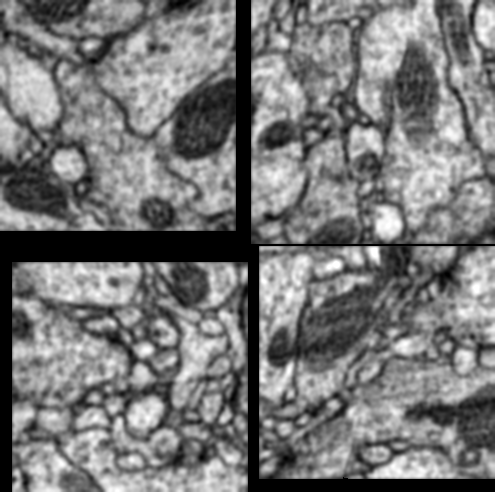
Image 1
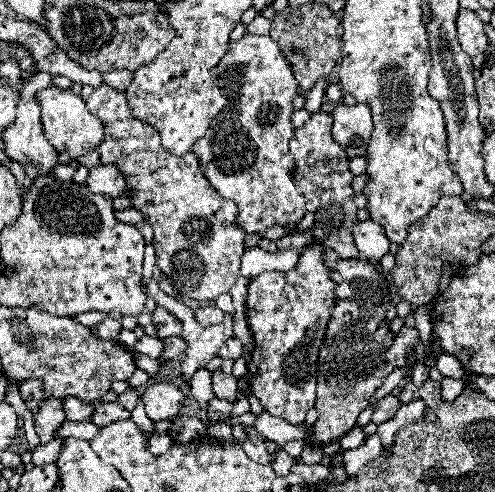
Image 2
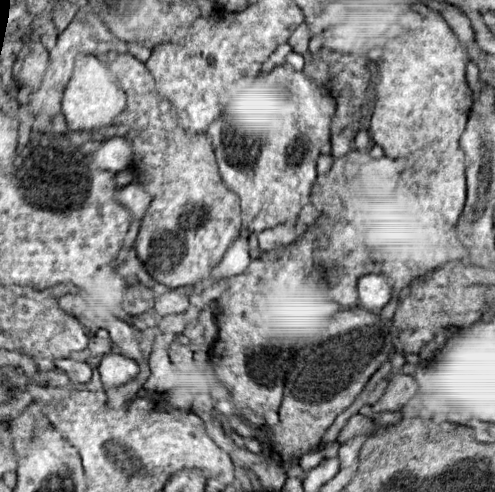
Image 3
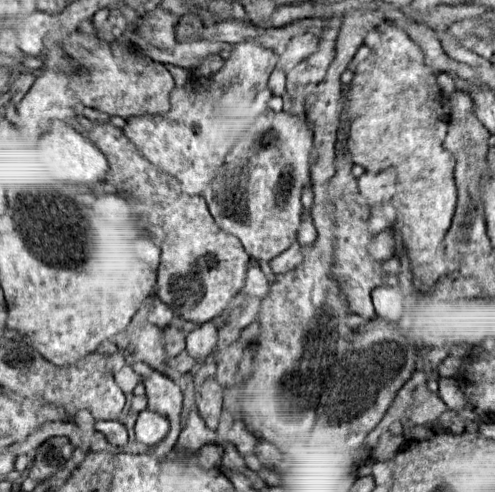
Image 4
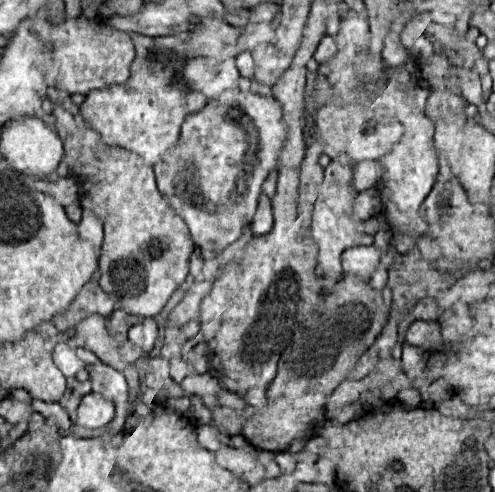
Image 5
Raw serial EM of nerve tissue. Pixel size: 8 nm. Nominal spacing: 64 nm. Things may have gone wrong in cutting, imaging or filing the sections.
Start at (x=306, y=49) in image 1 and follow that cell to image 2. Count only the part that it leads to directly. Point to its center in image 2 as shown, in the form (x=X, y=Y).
(x=308, y=35)

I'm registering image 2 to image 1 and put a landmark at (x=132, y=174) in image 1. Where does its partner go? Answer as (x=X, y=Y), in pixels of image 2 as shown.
(x=172, y=190)

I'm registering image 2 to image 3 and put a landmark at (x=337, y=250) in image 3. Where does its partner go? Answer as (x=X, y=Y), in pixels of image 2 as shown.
(x=329, y=199)

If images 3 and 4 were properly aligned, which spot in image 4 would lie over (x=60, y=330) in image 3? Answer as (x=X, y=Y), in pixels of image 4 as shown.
(x=101, y=393)

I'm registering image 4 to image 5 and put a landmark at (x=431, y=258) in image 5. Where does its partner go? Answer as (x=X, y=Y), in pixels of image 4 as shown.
(x=453, y=299)

